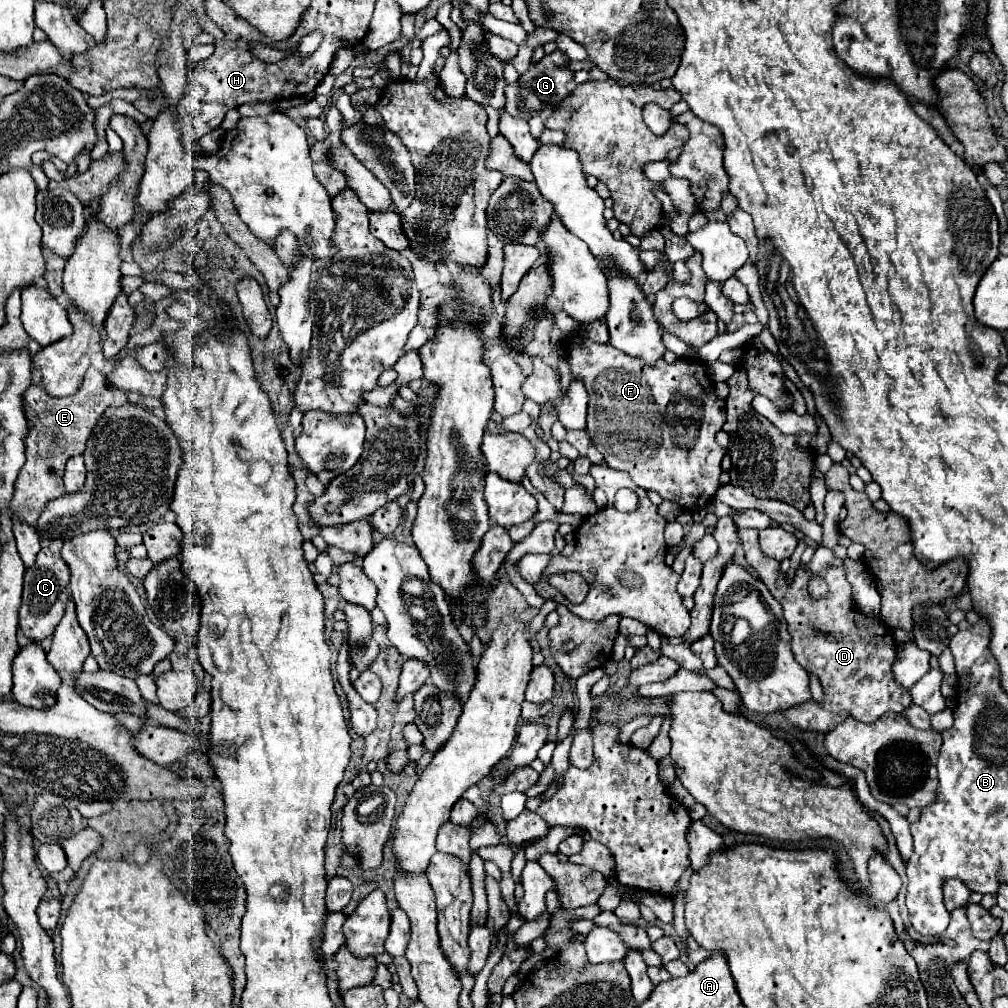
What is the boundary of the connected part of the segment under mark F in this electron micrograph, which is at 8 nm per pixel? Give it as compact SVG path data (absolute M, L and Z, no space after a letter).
M574 337L568 349L572 377L580 377L590 395L586 431L608 467L630 473L642 489L656 491L662 499L676 501L682 509L700 511L706 507L720 487L720 461L726 455L726 449L716 443L716 433L726 421L726 401L716 395L706 363L700 361L698 365L688 359L666 363L660 359L654 365L646 365L640 359L616 351L610 343L600 345L580 337Z

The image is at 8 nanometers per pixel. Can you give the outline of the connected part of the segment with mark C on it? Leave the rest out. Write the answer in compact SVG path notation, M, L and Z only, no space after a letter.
M46 547L36 555L36 563L30 569L26 569L24 595L20 607L20 629L28 639L40 643L46 637L50 637L52 631L56 629L58 621L64 615L64 603L68 601L68 591L66 591L68 579L70 579L70 571L62 561L62 557L52 555L50 549Z

